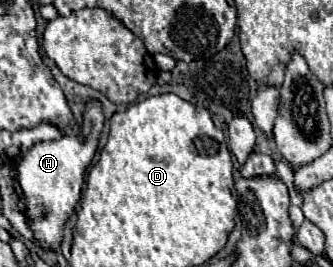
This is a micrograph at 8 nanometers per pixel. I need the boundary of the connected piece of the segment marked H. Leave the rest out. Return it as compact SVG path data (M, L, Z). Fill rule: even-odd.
M89 101L85 111L85 123L83 131L77 135L63 135L59 141L49 143L37 143L25 159L17 165L19 171L19 183L25 195L25 219L29 229L33 231L33 237L39 241L41 249L59 249L63 239L63 225L73 215L81 187L83 187L83 175L87 165L91 163L97 147L99 133L103 129L103 113L99 101Z

